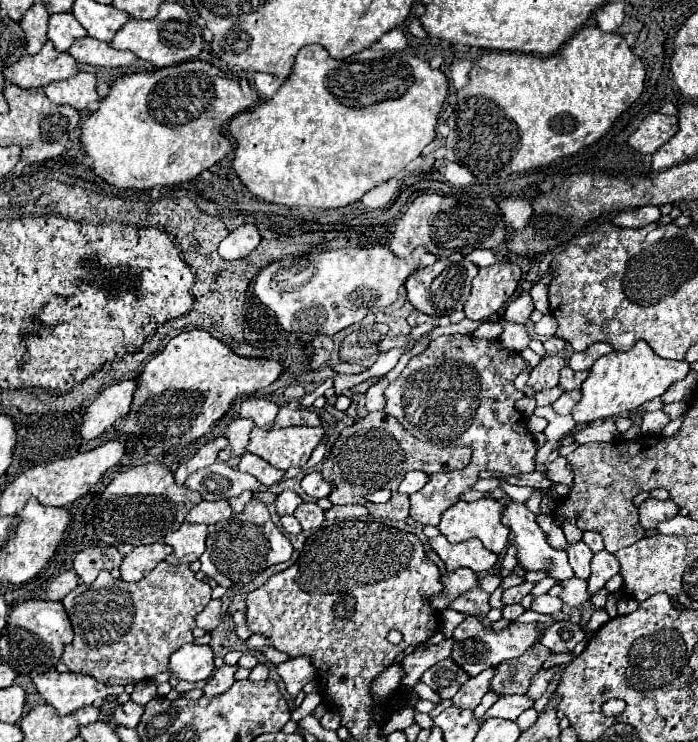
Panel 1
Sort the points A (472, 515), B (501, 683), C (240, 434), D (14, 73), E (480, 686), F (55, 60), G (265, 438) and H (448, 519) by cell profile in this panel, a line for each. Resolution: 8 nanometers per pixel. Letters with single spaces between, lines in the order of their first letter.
A H
B
C
D F
E
G

